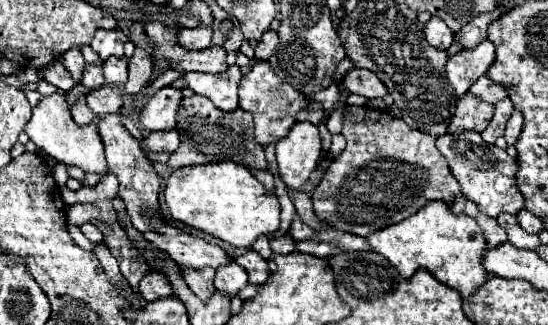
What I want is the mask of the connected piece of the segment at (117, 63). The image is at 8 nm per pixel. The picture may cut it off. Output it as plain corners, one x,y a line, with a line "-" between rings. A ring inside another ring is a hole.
110,57
104,61
104,77
106,77
106,83
108,85
116,85
116,87
122,87
124,81
128,79
128,59
116,59
116,57

